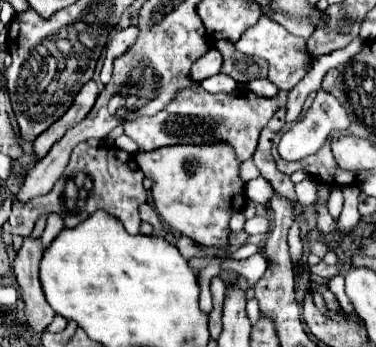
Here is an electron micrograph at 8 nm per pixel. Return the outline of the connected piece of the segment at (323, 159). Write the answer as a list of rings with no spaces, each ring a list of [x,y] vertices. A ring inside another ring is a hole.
[[[287,123],[282,128],[273,140],[272,153],[274,153],[274,159],[276,159],[276,167],[280,173],[286,173],[286,175],[292,175],[294,171],[306,171],[312,179],[320,179],[322,183],[328,183],[328,185],[354,185],[360,181],[360,175],[356,171],[344,171],[340,169],[334,159],[331,150],[331,138],[332,135],[325,142],[322,150],[314,155],[310,155],[302,161],[287,162],[278,155],[277,145],[281,136],[292,127],[294,123]]]

